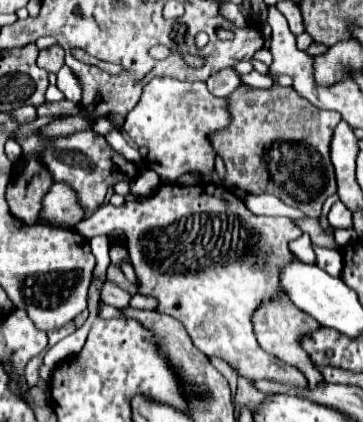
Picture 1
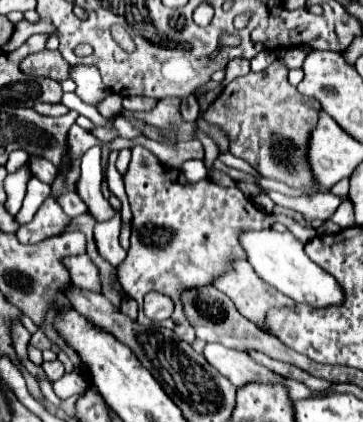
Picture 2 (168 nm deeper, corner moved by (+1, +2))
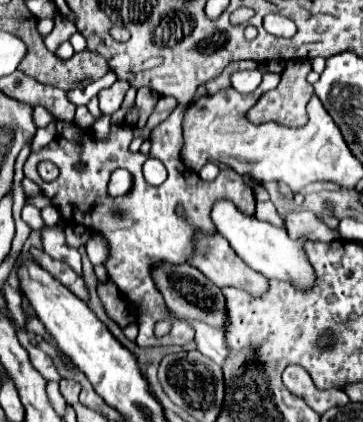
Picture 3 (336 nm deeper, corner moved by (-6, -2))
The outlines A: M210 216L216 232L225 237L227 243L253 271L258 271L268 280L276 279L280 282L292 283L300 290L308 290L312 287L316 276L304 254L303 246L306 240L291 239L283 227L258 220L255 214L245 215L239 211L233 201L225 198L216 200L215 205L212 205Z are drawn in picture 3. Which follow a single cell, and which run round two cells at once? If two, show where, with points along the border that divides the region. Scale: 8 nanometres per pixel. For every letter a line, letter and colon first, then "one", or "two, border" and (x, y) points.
A: one

